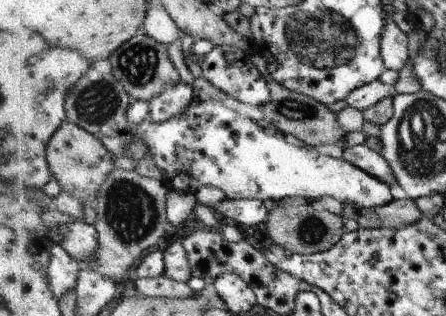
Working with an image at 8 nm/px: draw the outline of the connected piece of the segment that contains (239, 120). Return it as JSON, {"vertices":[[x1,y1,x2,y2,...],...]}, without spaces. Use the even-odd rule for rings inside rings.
{"vertices":[[195,98,192,104,179,116,166,121,155,123,149,116,139,126,136,126,135,140,143,139,147,143,151,156,164,174,164,180,177,190,197,192,202,187,213,186,223,190,228,199,260,199,281,200,291,196,317,198,329,196,340,203,352,203,359,208,376,208,390,204,394,199,394,192,390,187,373,175,366,174,353,163,345,159,331,158,320,155,315,148,295,146,285,138,277,138,265,132,265,128,241,116,235,108,229,108,223,100,199,100]]}

